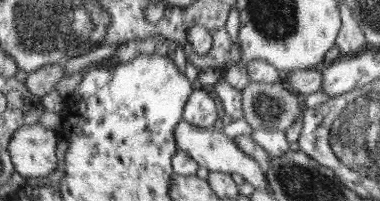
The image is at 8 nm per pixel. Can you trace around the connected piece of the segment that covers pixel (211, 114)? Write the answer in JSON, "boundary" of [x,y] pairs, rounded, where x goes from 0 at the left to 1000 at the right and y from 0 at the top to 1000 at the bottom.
{"boundary":[[[524,428],[484,532],[482,597],[516,637],[561,632],[574,587],[568,507]]]}

